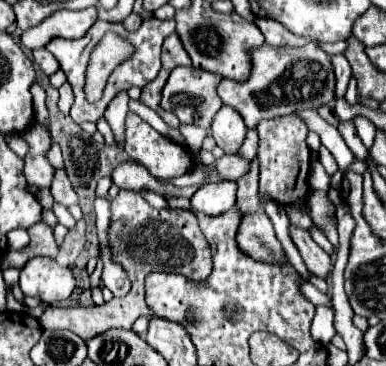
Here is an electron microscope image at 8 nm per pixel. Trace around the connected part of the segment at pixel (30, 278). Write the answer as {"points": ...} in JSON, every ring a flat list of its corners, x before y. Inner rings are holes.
{"points":[[33,258,21,270,19,288,25,296,37,296,47,304,67,300,75,290,75,278,71,268,59,266,51,258]]}

